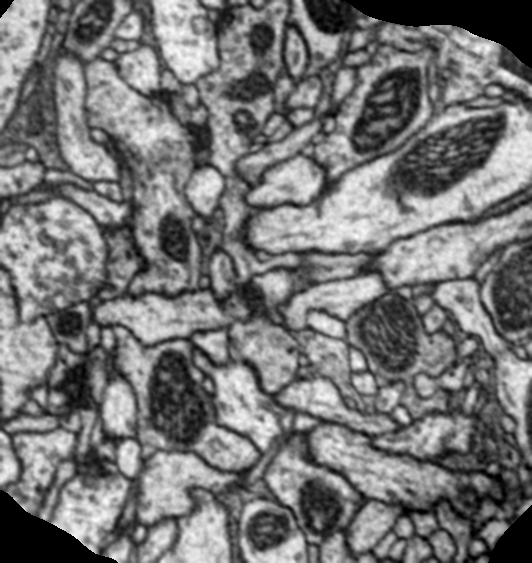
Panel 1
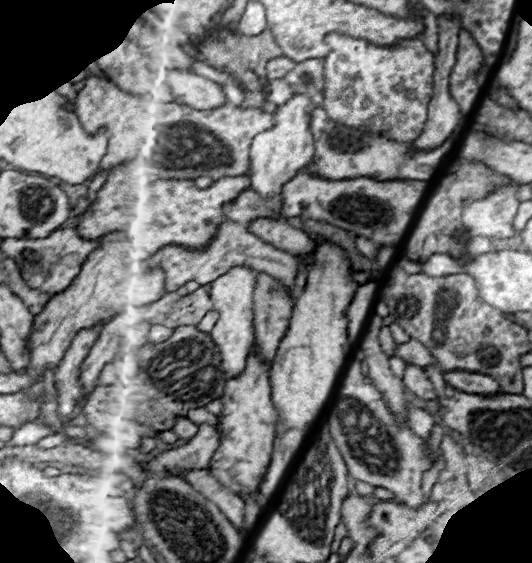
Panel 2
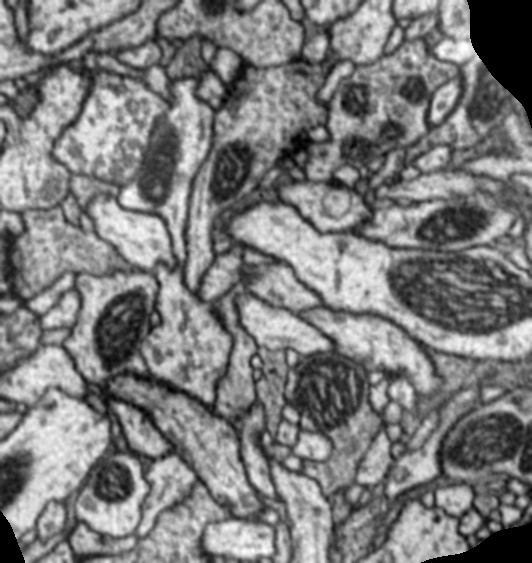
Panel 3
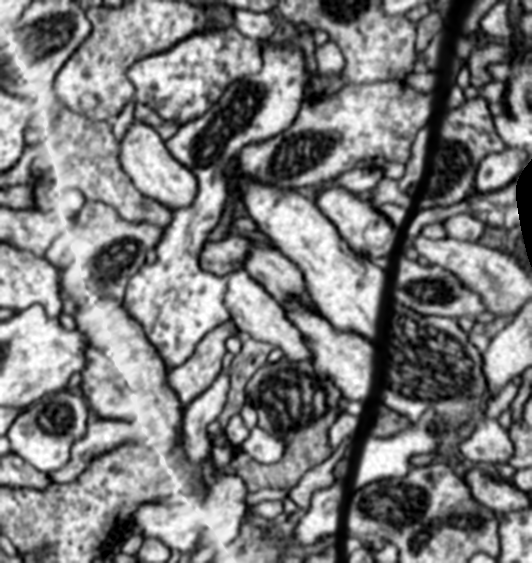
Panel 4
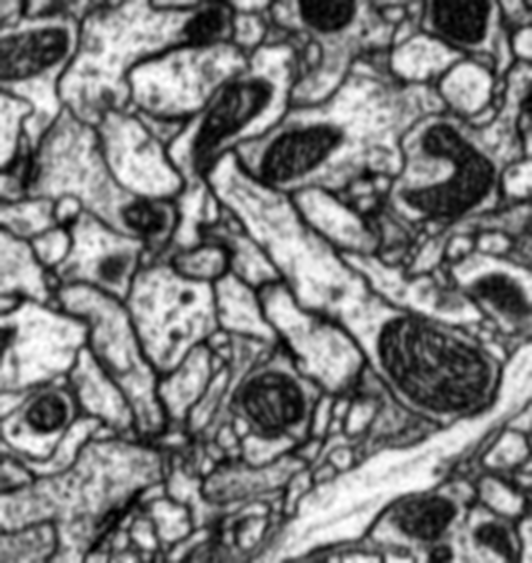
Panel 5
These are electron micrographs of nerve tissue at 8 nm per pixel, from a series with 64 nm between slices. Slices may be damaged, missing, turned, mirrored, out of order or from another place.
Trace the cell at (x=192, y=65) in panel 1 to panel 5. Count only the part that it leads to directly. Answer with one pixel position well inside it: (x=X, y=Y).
(x=468, y=88)

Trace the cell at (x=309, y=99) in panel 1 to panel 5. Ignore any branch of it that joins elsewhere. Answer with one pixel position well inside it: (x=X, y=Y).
(x=498, y=243)

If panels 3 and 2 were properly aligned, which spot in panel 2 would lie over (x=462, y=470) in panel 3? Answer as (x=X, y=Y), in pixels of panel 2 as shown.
(x=153, y=519)

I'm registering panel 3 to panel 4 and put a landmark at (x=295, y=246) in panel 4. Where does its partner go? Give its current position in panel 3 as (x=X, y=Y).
(x=270, y=247)

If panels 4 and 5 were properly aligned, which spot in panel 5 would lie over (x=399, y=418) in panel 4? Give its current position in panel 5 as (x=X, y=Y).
(x=425, y=431)

